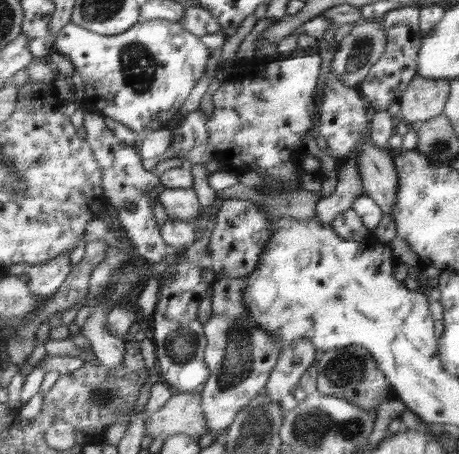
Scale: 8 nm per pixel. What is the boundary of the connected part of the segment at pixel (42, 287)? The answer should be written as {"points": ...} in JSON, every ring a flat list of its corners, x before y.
{"points":[[71,252,61,254,45,261,43,264,19,263,16,271,27,271,30,275,29,288,33,296,41,296,47,299,55,294,71,270]]}

